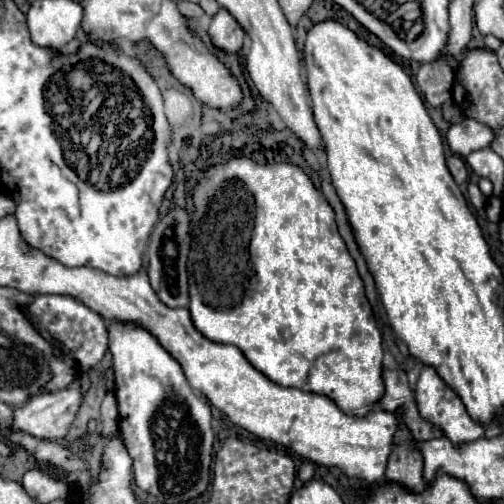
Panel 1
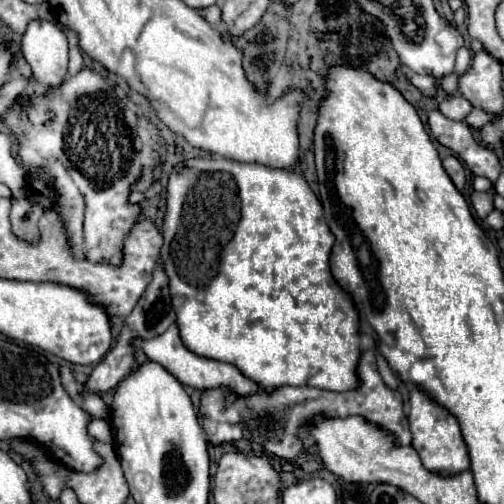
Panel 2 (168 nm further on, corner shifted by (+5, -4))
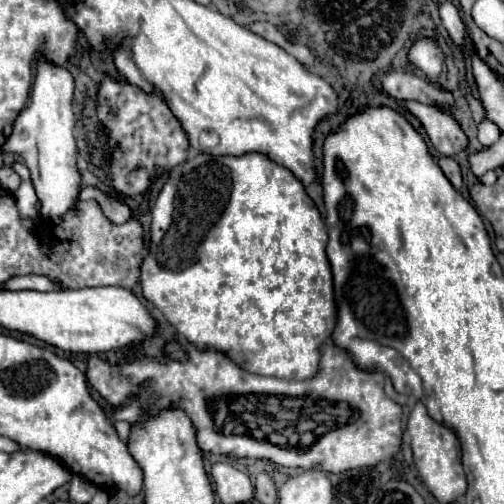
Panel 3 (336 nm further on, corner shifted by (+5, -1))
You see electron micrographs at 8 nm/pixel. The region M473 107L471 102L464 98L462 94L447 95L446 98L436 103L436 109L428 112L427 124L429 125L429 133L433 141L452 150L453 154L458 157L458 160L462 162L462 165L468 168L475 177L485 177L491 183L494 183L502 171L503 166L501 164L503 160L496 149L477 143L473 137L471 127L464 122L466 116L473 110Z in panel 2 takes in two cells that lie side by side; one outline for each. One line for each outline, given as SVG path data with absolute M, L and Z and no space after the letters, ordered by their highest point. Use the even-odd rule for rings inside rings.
M462 94L447 95L439 103L436 103L436 109L451 120L464 122L466 116L473 110L471 102L464 98Z
M437 109L428 112L427 124L431 139L452 150L465 168L475 177L485 177L494 183L503 166L496 149L475 141L473 131L466 122L451 120Z

